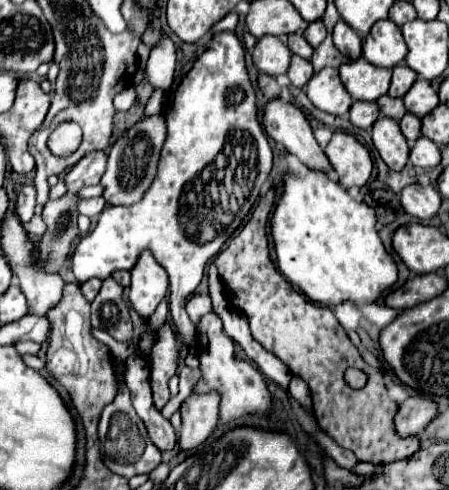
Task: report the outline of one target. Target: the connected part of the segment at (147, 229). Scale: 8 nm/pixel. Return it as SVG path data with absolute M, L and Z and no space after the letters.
M217 32L201 44L187 70L173 82L167 100L167 140L161 148L157 176L147 188L147 194L133 206L107 206L99 214L97 226L75 244L71 270L77 280L105 280L115 270L133 270L139 254L149 250L169 274L171 322L179 344L187 348L197 336L185 312L187 296L199 286L207 262L219 252L255 204L261 184L271 172L273 150L257 116L257 96L245 68L245 48L235 32Z

